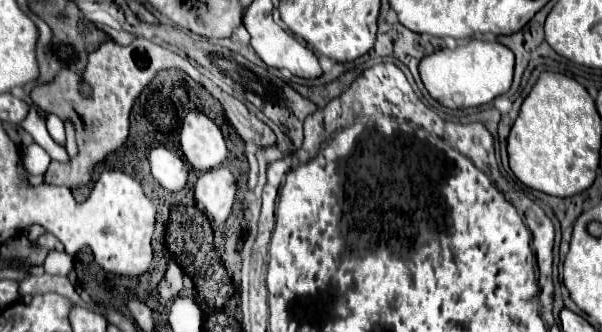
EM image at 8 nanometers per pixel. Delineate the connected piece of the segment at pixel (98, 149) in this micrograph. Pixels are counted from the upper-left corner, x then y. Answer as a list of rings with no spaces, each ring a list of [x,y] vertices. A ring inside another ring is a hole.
[[[135,38],[129,46],[105,42],[93,54],[89,54],[89,64],[87,64],[83,74],[75,74],[69,68],[65,68],[57,74],[57,78],[51,84],[33,88],[33,92],[31,92],[33,96],[35,94],[49,94],[49,112],[53,112],[61,120],[73,124],[77,144],[79,144],[79,156],[69,158],[67,150],[63,146],[57,146],[51,140],[51,136],[45,128],[45,122],[37,116],[35,108],[31,106],[31,112],[21,122],[21,126],[33,136],[33,140],[53,160],[57,160],[57,162],[51,162],[44,183],[67,186],[71,190],[87,186],[93,178],[93,168],[97,164],[103,164],[111,152],[115,152],[117,148],[121,148],[125,144],[125,140],[129,136],[129,114],[131,114],[135,98],[155,78],[157,72],[171,70],[171,68],[183,70],[193,80],[197,78],[195,66],[191,66],[185,58],[181,58],[179,54],[165,50],[165,48],[153,44],[145,38]],[[85,88],[89,88],[89,90],[85,90]],[[59,162],[63,162],[63,164],[59,164]]]

